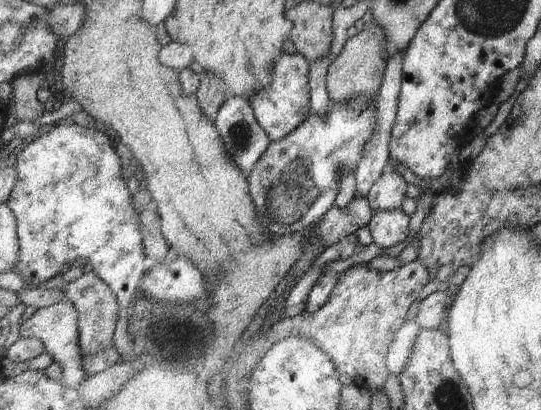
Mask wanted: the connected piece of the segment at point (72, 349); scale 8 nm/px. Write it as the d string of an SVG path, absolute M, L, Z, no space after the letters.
M60 300L55 305L37 309L28 320L20 323L20 337L25 339L36 337L41 340L47 352L64 370L68 370L68 374L78 372L82 368L82 348L78 344L79 312L72 301Z

